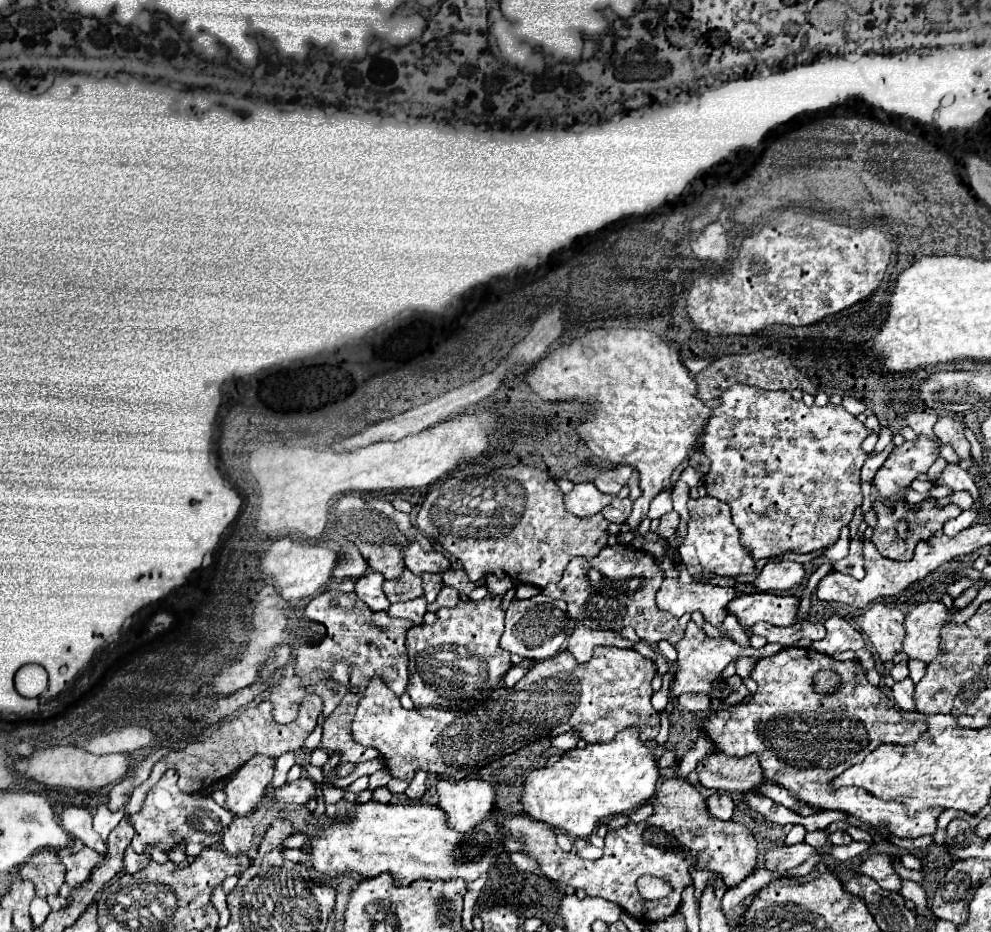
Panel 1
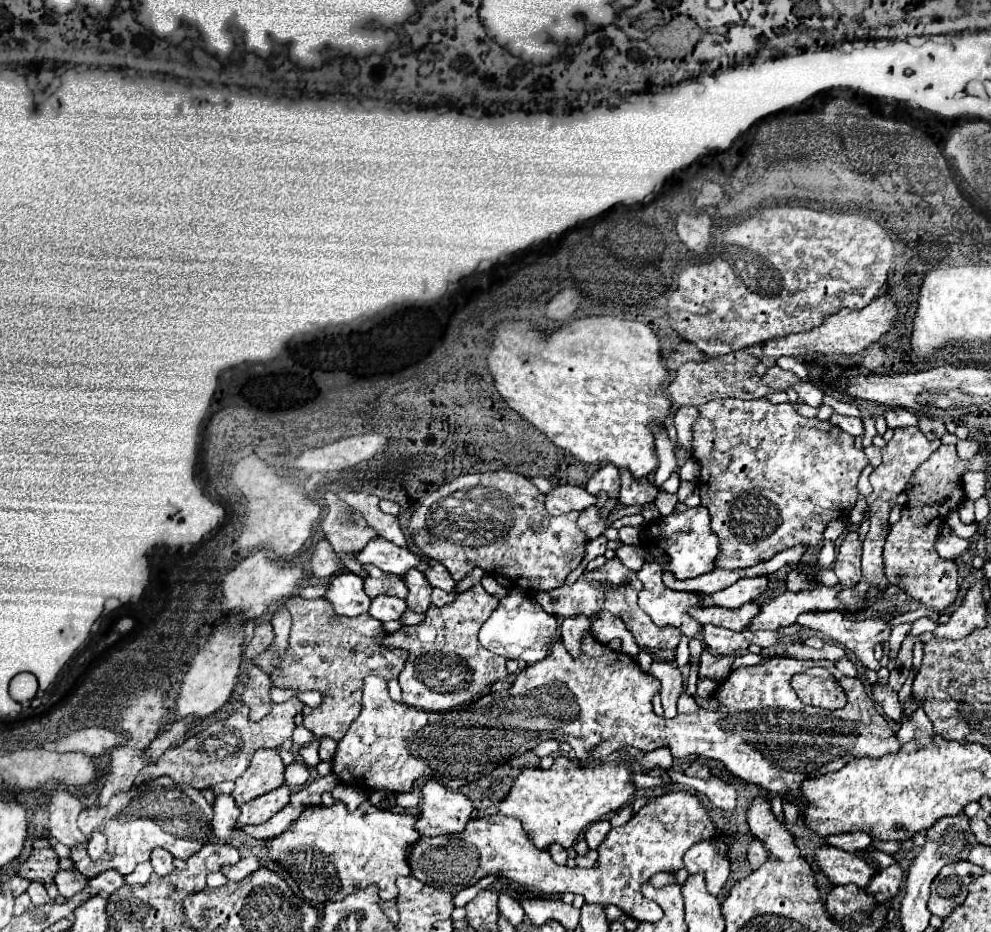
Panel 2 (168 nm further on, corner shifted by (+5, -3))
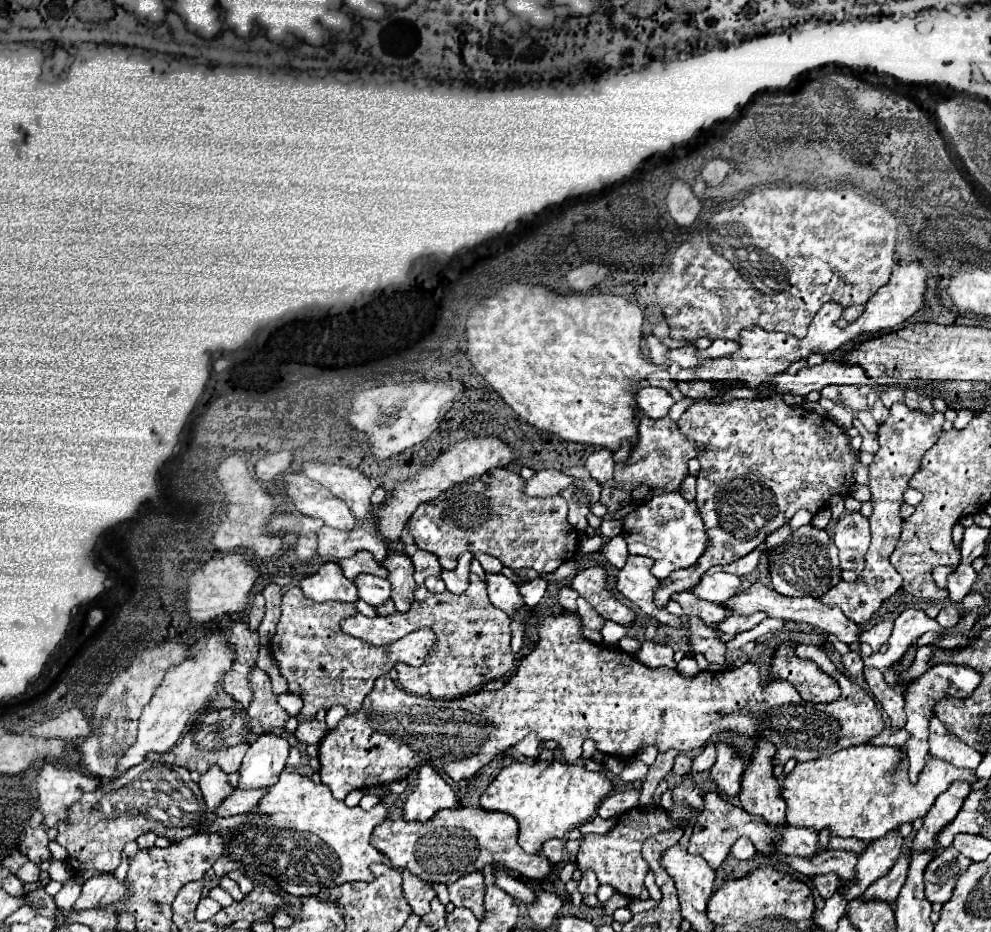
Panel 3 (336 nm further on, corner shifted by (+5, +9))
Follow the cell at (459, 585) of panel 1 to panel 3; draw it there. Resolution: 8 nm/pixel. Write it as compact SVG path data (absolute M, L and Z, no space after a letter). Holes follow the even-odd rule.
M416 550L412 554L412 562L414 562L414 568L416 568L416 572L414 572L416 584L424 584L424 580L428 576L440 576L442 574L442 566L432 552Z

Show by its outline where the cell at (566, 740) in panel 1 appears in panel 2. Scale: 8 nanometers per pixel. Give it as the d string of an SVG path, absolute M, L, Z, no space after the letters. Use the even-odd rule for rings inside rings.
M546 740L546 742L538 744L536 748L532 748L532 752L534 752L538 758L544 758L544 756L550 756L550 754L558 754L558 746L560 746L558 740Z

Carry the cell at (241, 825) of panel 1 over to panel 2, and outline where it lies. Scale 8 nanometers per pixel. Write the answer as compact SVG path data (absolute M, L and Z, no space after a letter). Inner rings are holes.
M218 794L212 808L214 808L212 830L220 840L228 840L232 836L232 832L236 830L236 820L240 816L240 808L236 806L234 798L228 794Z

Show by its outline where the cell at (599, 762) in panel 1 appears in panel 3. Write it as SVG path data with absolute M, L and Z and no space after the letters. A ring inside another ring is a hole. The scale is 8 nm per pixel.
M566 760L552 762L512 762L494 778L480 798L480 806L486 810L508 812L518 820L520 836L518 844L524 852L534 854L550 838L564 838L564 834L578 824L596 816L602 800L614 790L610 778L602 772L590 772L584 766L568 764Z

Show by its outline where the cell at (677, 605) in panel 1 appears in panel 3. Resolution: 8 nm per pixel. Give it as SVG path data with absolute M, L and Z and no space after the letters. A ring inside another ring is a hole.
M628 556L626 566L618 572L616 578L616 590L624 594L628 600L632 600L646 616L656 618L660 624L682 628L682 620L678 616L672 616L666 608L658 608L654 604L654 592L660 586L660 580L650 574L654 560L646 556Z

